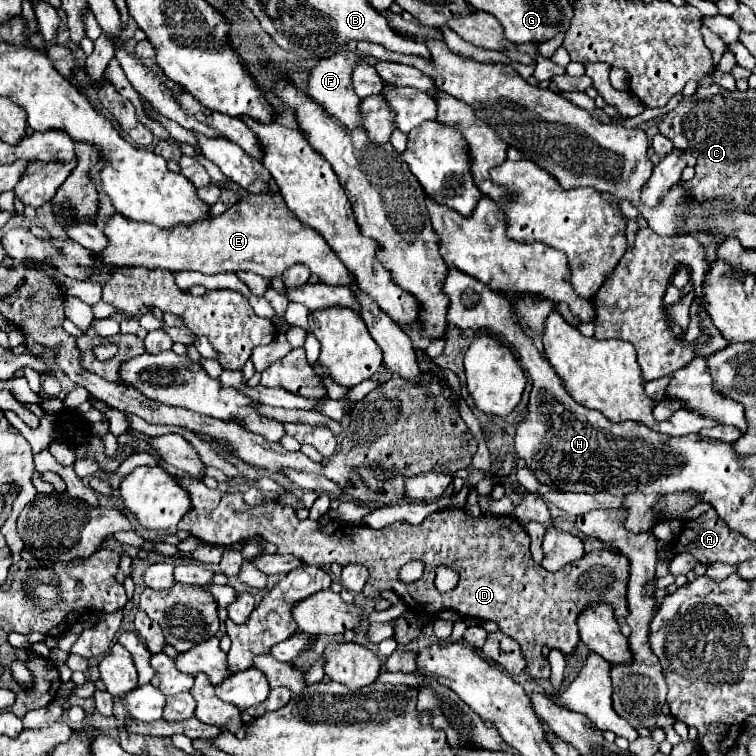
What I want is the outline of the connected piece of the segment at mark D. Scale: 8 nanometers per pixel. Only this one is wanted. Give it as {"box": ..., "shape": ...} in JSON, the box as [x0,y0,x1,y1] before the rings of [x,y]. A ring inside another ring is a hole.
{"box":[174,477,628,679],"shape":[[[180,477],[174,479],[188,491],[192,509],[180,519],[178,529],[188,531],[208,545],[230,547],[244,543],[252,537],[262,537],[278,547],[278,553],[290,553],[308,565],[348,565],[360,563],[370,571],[364,585],[364,597],[380,597],[382,591],[396,591],[418,617],[434,615],[442,609],[458,611],[462,617],[494,621],[500,631],[518,641],[526,657],[526,671],[536,679],[548,679],[548,659],[542,655],[542,645],[572,655],[580,643],[578,615],[596,603],[614,607],[616,617],[626,617],[626,583],[628,559],[616,551],[600,549],[586,553],[582,559],[564,565],[560,571],[546,571],[530,557],[530,537],[516,517],[480,515],[468,517],[462,509],[450,507],[430,513],[420,525],[392,523],[384,529],[366,525],[348,525],[332,519],[320,527],[316,521],[300,521],[296,511],[280,501],[268,499],[260,507],[244,503],[242,493],[220,493],[208,489],[200,479]],[[418,559],[424,563],[424,575],[416,583],[400,583],[398,571],[404,563]],[[446,565],[454,569],[460,579],[452,593],[440,593],[434,587],[436,569]]]}

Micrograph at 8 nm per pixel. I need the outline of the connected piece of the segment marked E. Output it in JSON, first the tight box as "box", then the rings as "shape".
{"box":[100,193,352,285],"shape":[[[260,193],[240,199],[228,211],[212,217],[208,223],[196,223],[196,227],[172,227],[172,231],[144,223],[124,219],[120,213],[106,221],[104,229],[108,247],[100,255],[100,263],[108,267],[146,267],[176,271],[200,271],[206,275],[252,271],[266,281],[282,275],[292,265],[306,265],[324,285],[348,285],[352,283],[350,271],[328,247],[324,237],[312,227],[298,221],[288,211],[280,193]]]}

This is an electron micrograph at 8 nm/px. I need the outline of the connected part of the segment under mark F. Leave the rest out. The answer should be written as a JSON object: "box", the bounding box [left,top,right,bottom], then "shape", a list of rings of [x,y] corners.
{"box":[308,53,364,127],"shape":[[[340,53],[328,59],[320,59],[310,71],[308,71],[308,95],[316,99],[330,115],[334,115],[340,123],[346,127],[360,127],[360,113],[358,113],[358,103],[360,97],[354,95],[352,89],[352,71],[356,63],[362,63],[364,55],[354,55],[354,53]]]}

